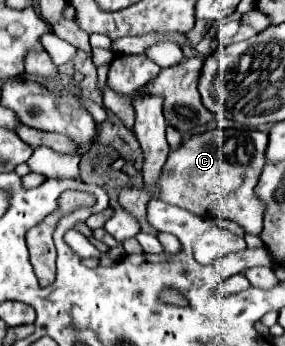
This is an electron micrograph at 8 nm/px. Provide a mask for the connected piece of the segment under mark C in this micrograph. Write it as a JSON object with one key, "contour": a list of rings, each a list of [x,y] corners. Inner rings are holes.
{"contour":[[[215,128],[215,130],[207,130],[203,134],[195,134],[189,140],[181,142],[181,146],[177,150],[171,150],[167,156],[167,162],[159,174],[157,180],[157,192],[153,194],[147,186],[135,188],[135,186],[127,186],[123,188],[123,192],[119,194],[119,204],[129,210],[141,224],[141,232],[149,232],[149,234],[157,234],[151,224],[147,222],[147,204],[153,198],[161,198],[167,204],[177,204],[179,208],[185,208],[201,218],[213,216],[213,218],[229,218],[233,222],[237,222],[247,234],[261,234],[263,228],[263,202],[255,196],[255,186],[257,180],[261,176],[261,168],[265,164],[265,148],[267,148],[267,134],[261,130],[233,130],[233,128]]]}

